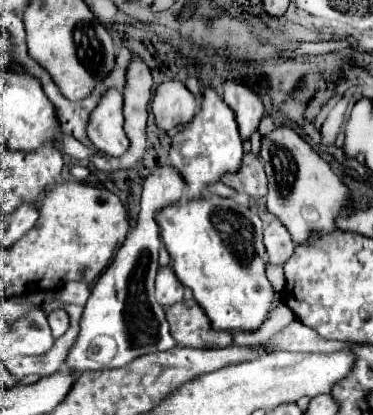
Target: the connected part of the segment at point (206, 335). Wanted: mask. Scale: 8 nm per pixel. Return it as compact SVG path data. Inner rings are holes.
M185 289L184 299L180 303L174 303L172 307L166 309L166 319L170 323L170 335L186 347L228 347L232 343L232 333L230 331L216 331L210 327L210 321L198 301L193 298L192 291Z

